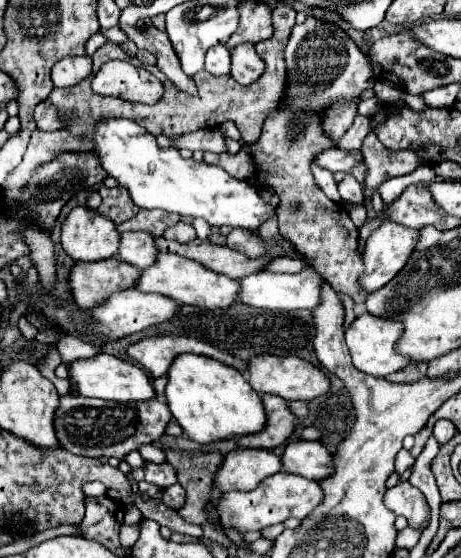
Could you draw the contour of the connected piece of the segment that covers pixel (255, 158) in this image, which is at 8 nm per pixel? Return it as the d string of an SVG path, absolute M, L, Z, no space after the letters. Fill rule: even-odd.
M307 16L303 24L293 28L285 48L287 62L287 90L279 110L271 112L273 118L265 126L265 134L257 144L243 144L239 154L205 154L207 164L221 166L227 174L249 184L273 186L279 200L279 232L289 240L301 258L325 276L337 294L349 294L355 304L365 304L369 292L359 286L363 274L363 258L357 252L359 230L351 222L347 210L333 200L325 198L321 188L315 186L311 174L313 156L331 148L329 136L321 128L321 110L333 102L351 100L365 90L373 88L373 64L367 54L347 36L347 32L331 22ZM291 204L299 204L299 212L291 212Z

